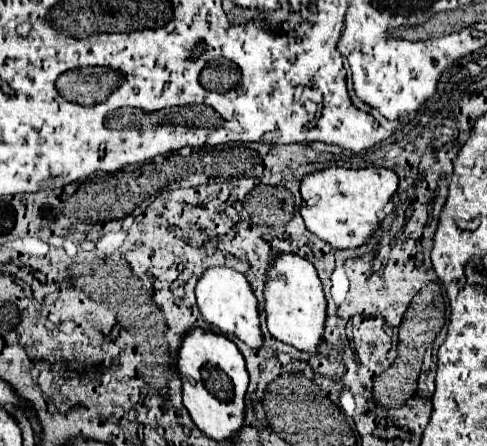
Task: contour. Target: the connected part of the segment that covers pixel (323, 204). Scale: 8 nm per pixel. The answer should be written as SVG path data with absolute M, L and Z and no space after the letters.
M329 167L307 175L301 181L303 207L301 217L311 233L329 243L333 249L355 249L365 245L381 225L379 213L399 189L399 177L391 169L345 169Z

